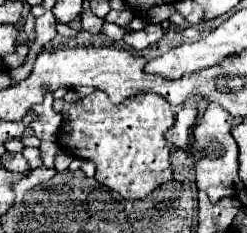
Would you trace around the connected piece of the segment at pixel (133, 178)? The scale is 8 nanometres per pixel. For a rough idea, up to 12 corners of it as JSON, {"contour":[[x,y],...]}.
{"contour":[[160,94],[62,104],[62,148],[122,198],[172,180]]}

